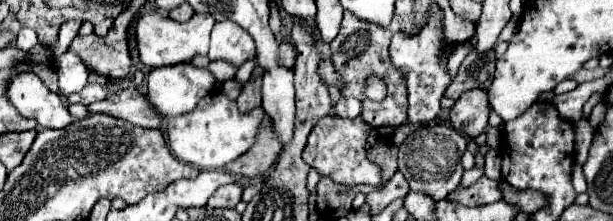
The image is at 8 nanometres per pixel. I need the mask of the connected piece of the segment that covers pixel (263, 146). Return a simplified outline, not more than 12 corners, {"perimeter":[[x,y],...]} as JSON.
{"perimeter":[[264,115],[254,145],[228,163],[236,177],[262,177],[278,159],[280,143]]}

